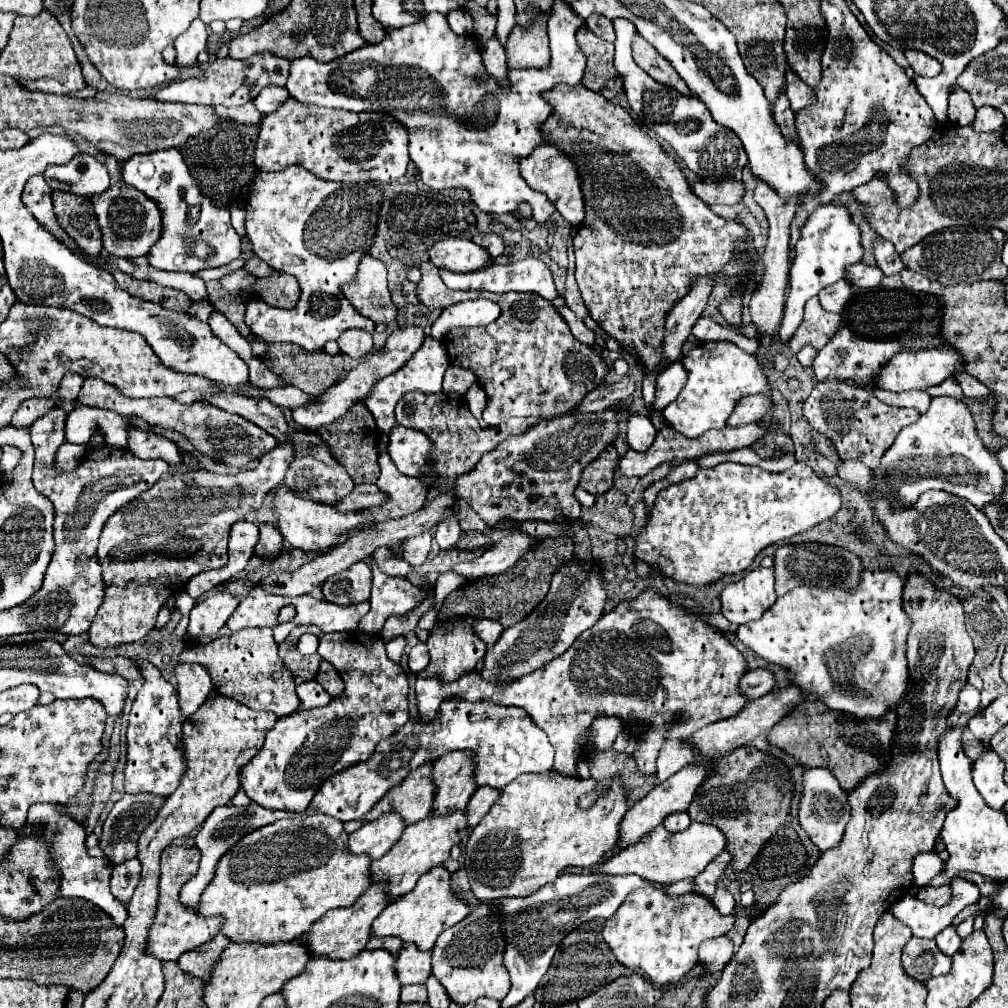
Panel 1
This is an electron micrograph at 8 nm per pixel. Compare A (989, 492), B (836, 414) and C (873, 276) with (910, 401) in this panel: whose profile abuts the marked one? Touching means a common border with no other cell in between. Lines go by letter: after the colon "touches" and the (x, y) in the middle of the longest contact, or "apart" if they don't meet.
A: touches (928, 408)
B: touches (893, 405)
C: apart

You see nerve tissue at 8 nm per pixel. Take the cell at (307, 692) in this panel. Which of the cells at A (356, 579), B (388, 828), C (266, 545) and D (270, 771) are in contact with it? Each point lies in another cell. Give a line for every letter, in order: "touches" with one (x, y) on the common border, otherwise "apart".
A: apart
B: apart
C: apart
D: touches (317, 707)

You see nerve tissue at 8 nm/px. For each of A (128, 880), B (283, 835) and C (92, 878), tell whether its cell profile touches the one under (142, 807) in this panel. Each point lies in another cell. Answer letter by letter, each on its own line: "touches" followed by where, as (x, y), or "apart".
A: touches (125, 860)
B: apart
C: touches (109, 860)

